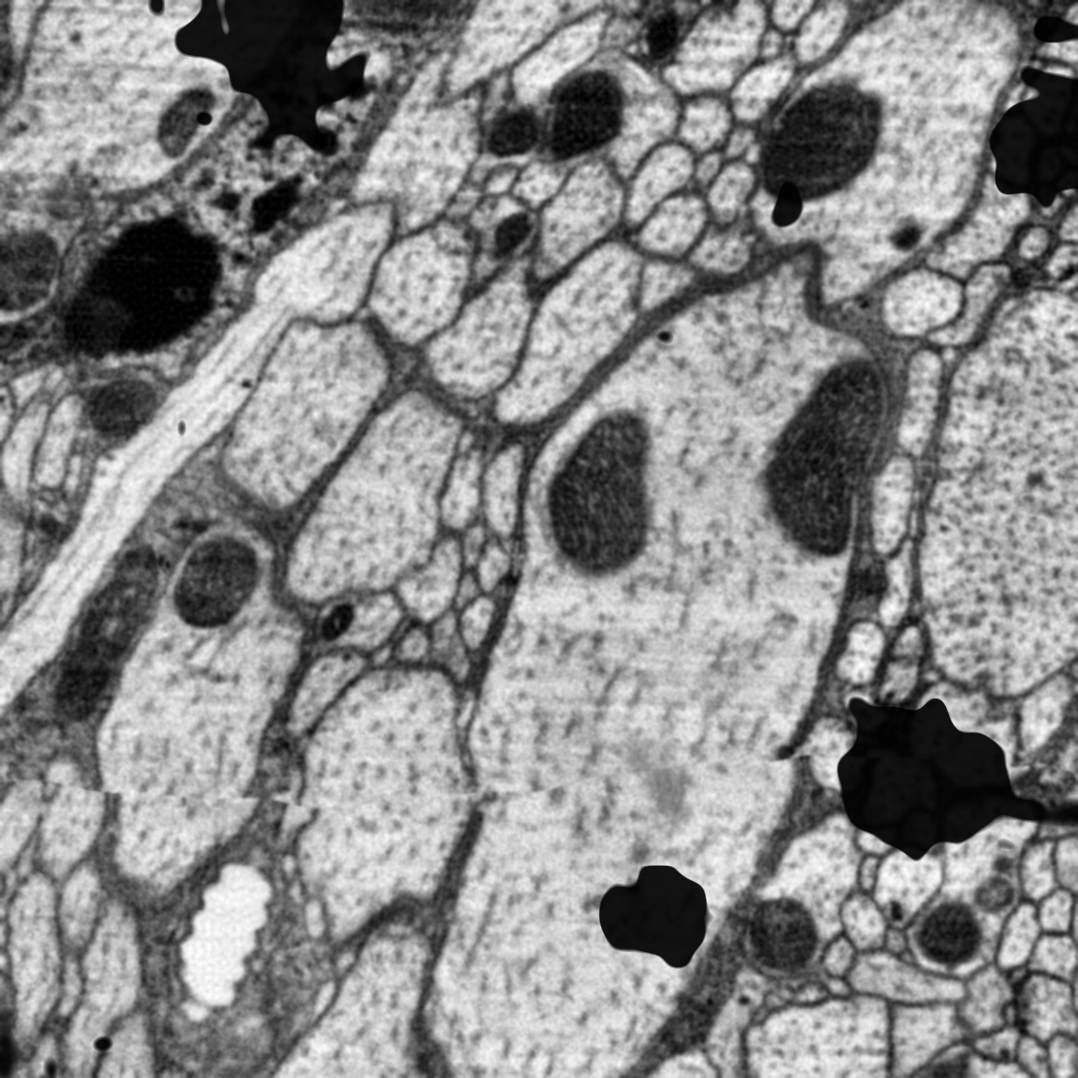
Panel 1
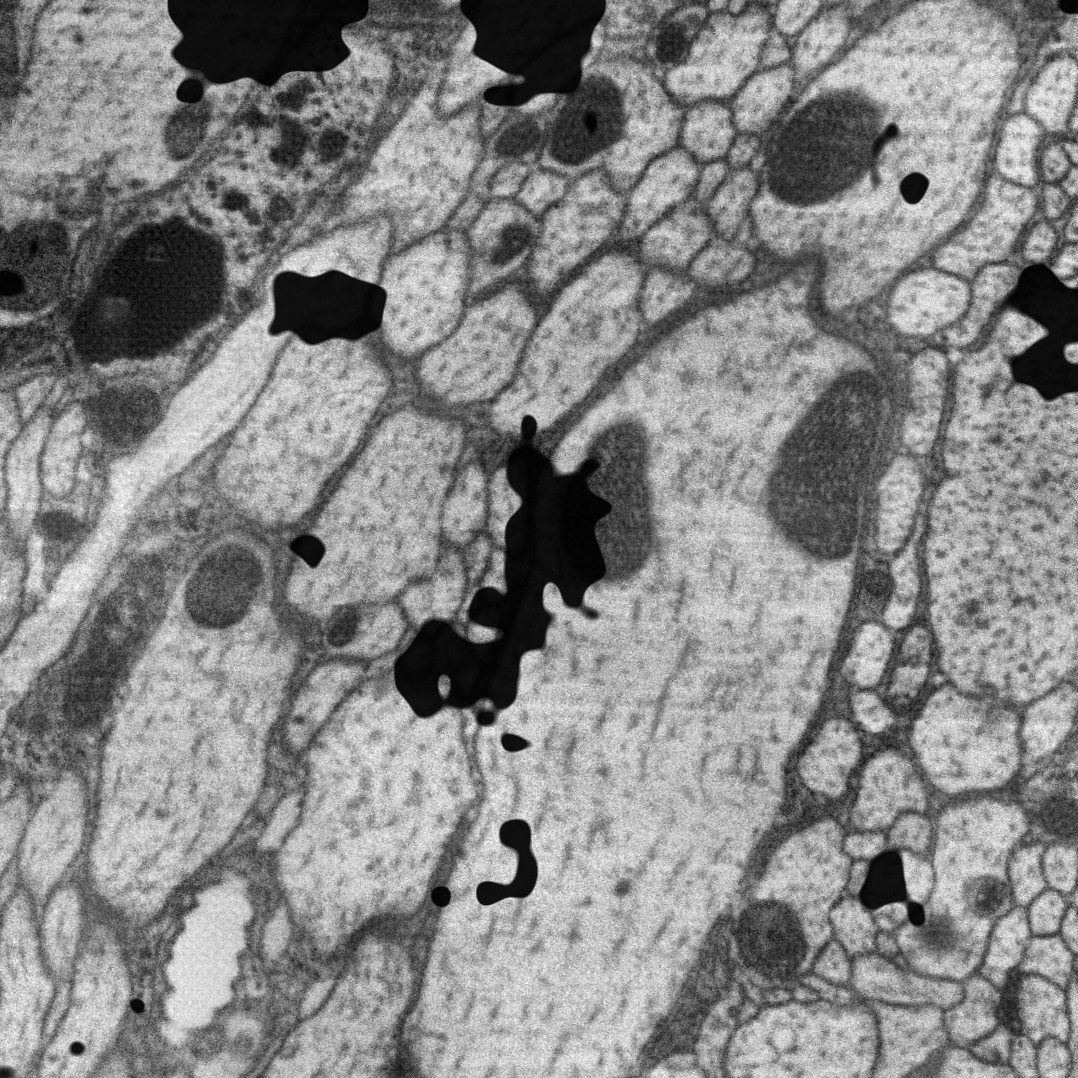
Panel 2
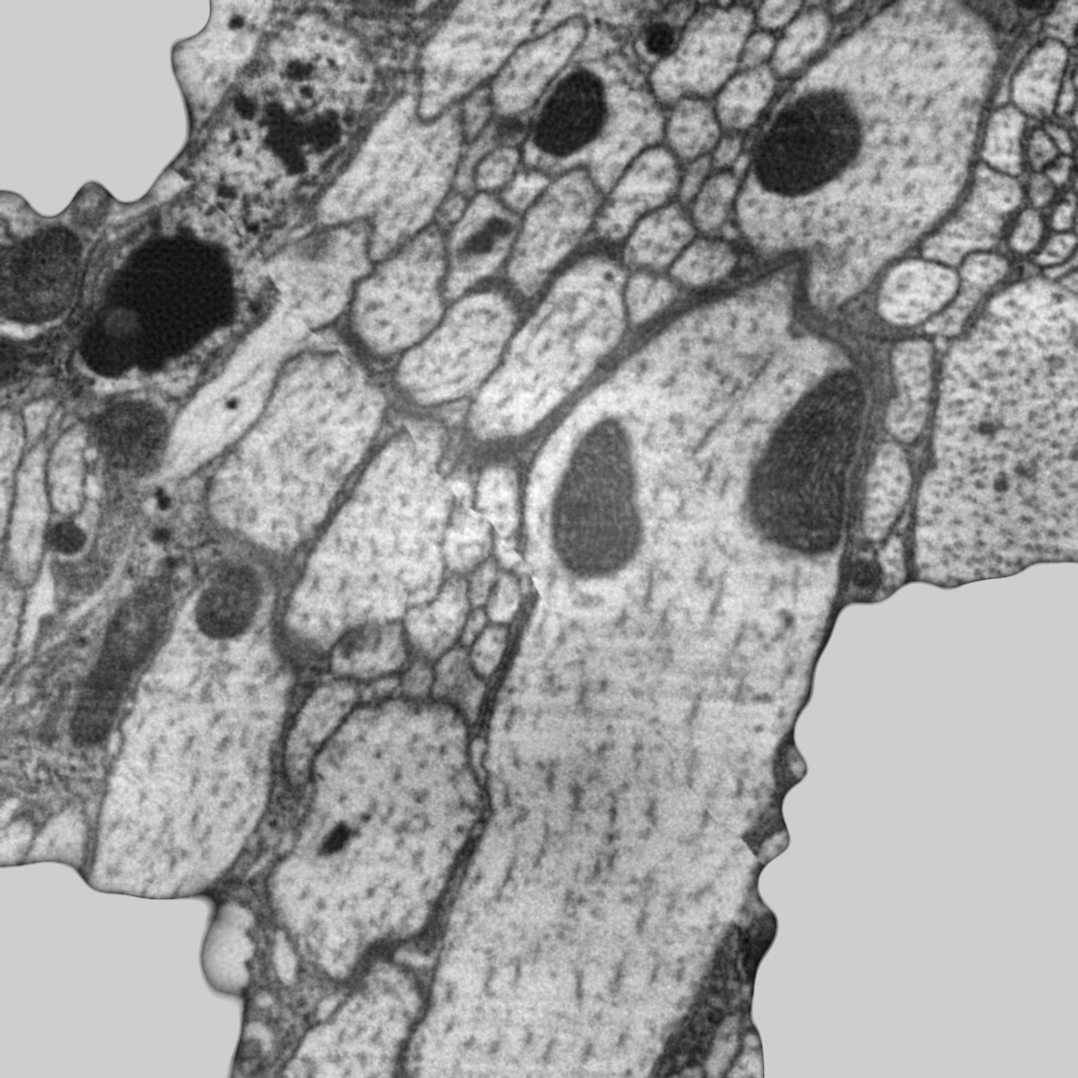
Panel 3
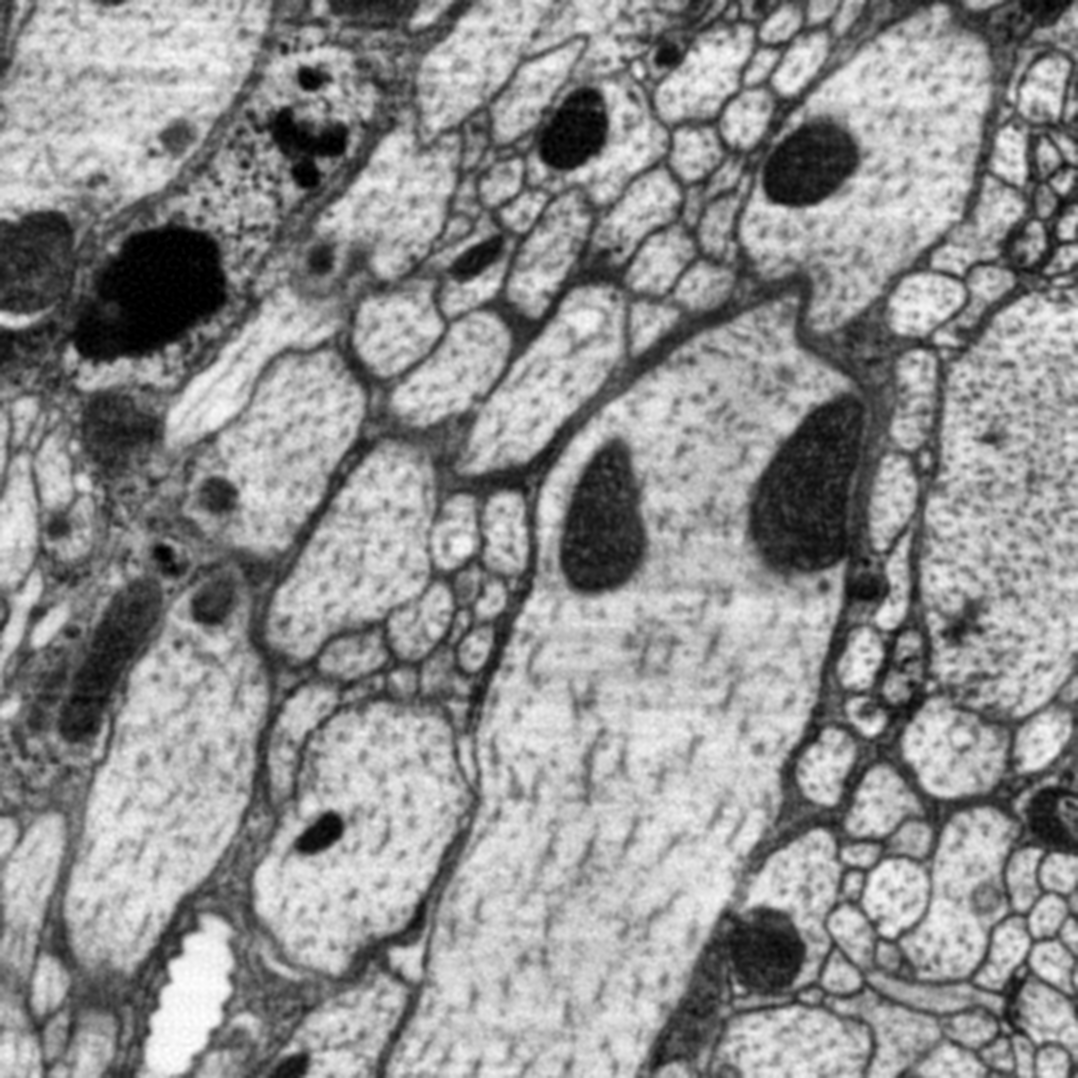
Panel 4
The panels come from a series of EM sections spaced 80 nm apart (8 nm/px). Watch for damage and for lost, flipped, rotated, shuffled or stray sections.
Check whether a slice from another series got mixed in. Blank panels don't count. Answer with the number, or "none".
none

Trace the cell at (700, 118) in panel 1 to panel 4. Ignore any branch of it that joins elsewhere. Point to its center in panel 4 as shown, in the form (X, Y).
(697, 149)

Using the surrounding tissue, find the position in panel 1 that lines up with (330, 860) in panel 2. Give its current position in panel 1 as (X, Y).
(340, 860)

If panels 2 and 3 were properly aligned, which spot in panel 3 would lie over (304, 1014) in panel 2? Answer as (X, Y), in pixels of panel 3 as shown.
(313, 1025)

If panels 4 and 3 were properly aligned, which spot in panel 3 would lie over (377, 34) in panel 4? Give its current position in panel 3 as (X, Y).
(368, 23)

